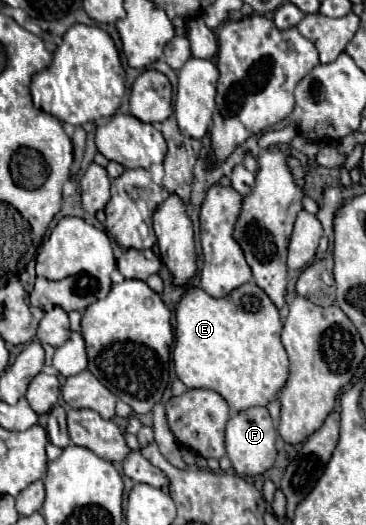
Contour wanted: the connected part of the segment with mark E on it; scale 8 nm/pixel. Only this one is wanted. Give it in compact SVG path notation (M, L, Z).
M247 282L223 298L213 298L199 286L187 288L175 306L175 320L175 374L187 388L215 390L225 398L229 408L241 412L251 406L267 406L267 402L277 396L277 392L287 382L289 360L281 342L283 324L279 320L277 308L255 282Z

